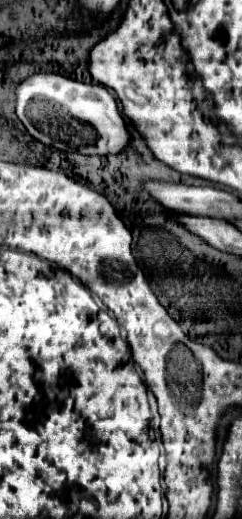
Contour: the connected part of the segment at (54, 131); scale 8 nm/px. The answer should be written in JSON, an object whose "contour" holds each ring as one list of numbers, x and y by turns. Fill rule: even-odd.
{"contour":[[34,73,20,81,16,87,16,115,36,141,56,149,70,147,82,155,108,155,120,153,128,145,126,123,118,111,114,97,102,85,86,85,56,73],[36,97,52,99,52,105,48,103,48,121,44,107,40,107,36,115,30,115,30,105],[50,117,56,121,50,121]]}

